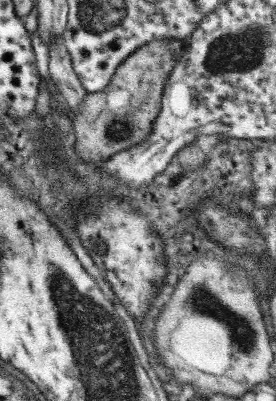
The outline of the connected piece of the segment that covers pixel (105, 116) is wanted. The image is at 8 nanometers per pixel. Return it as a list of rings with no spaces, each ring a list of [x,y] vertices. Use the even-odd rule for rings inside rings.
[[[150,41],[116,67],[110,83],[100,93],[84,97],[80,113],[72,115],[74,149],[80,161],[106,161],[110,155],[142,145],[148,139],[162,107],[164,81],[170,77],[172,63],[164,41]]]

